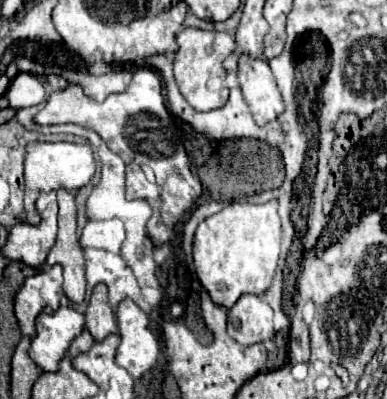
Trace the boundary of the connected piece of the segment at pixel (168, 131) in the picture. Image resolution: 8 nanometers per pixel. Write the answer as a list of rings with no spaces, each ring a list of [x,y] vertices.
[[[140,67],[124,93],[110,95],[104,101],[90,99],[84,95],[80,85],[68,85],[62,91],[54,91],[34,121],[38,125],[76,123],[88,127],[96,131],[104,143],[124,159],[126,197],[146,199],[154,209],[154,215],[148,221],[148,235],[156,247],[170,239],[174,225],[180,221],[184,211],[190,209],[202,195],[202,183],[196,175],[192,175],[188,167],[188,155],[180,141],[180,133],[166,109],[162,81],[150,67]]]

